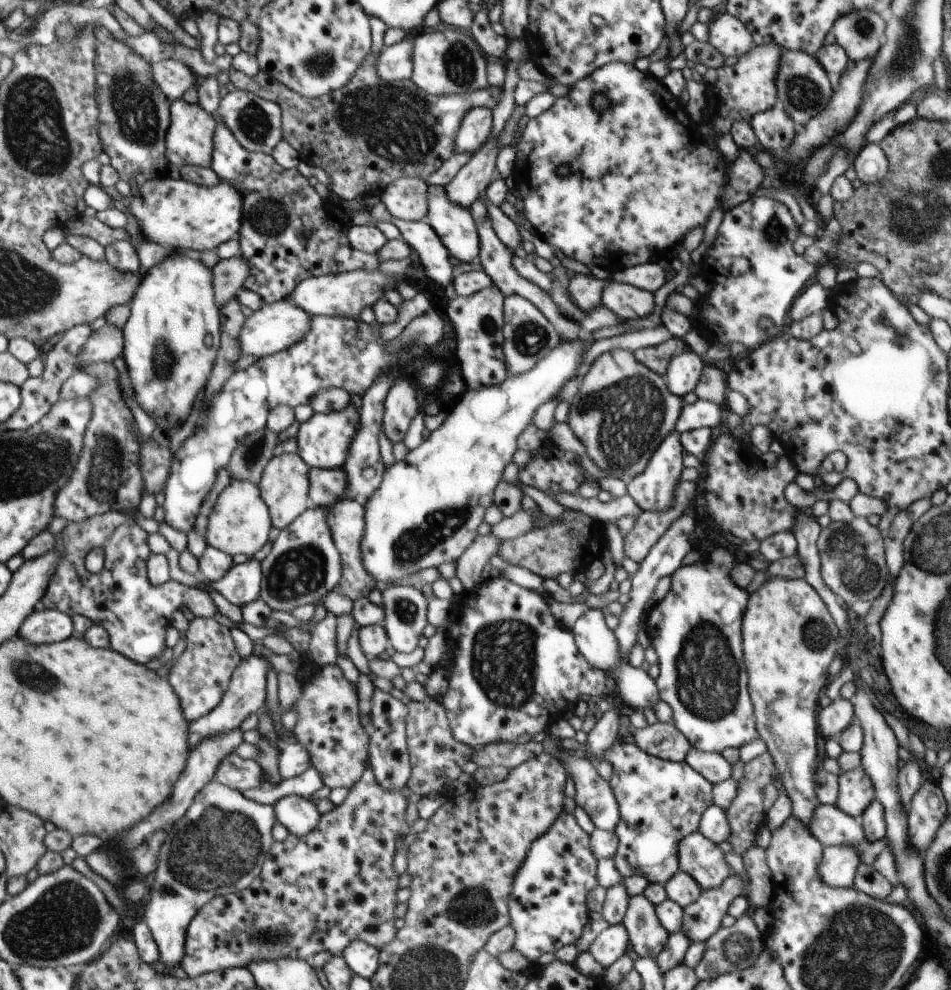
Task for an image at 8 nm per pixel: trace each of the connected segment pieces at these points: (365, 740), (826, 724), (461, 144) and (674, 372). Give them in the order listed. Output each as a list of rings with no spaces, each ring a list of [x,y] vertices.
[[[305,656],[298,658],[302,694],[294,702],[298,721],[293,729],[296,740],[308,752],[311,764],[320,772],[328,788],[354,788],[369,765],[369,729],[360,722],[359,701],[354,684],[350,684],[337,664],[316,666]]]
[[[839,696],[817,714],[817,725],[827,739],[838,738],[855,718],[854,705]]]
[[[476,107],[470,109],[462,120],[456,135],[456,152],[474,152],[486,141],[492,131],[493,114],[489,108]]]
[[[686,350],[674,356],[664,376],[670,392],[680,398],[692,392],[700,382],[704,365],[702,356],[692,350]]]

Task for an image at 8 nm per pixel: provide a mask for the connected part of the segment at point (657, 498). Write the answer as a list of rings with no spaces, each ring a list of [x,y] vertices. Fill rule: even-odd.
[[[676,430],[672,431],[656,449],[644,472],[626,484],[627,494],[642,508],[642,511],[666,512],[674,506],[676,486],[680,484],[682,469],[684,468],[682,464],[684,449],[681,443],[681,433]]]

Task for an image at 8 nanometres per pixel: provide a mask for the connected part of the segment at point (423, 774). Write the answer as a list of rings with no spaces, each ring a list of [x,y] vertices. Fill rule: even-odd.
[[[426,695],[423,699],[411,699],[406,706],[405,729],[411,764],[406,787],[421,797],[433,791],[446,790],[462,774],[464,765],[471,760],[476,748],[456,740],[440,699]]]

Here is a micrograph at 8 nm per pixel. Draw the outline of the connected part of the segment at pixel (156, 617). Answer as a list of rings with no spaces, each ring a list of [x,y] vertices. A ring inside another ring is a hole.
[[[109,512],[103,515],[92,516],[82,522],[68,521],[66,528],[55,534],[56,550],[60,552],[60,564],[56,568],[56,574],[52,576],[51,584],[47,594],[43,596],[42,602],[46,609],[56,609],[69,615],[84,616],[94,625],[102,626],[108,632],[109,643],[112,649],[122,656],[144,665],[152,658],[160,657],[164,646],[164,634],[166,626],[170,624],[166,616],[172,616],[181,606],[189,608],[194,616],[202,618],[212,618],[218,612],[208,592],[196,587],[189,587],[174,580],[161,585],[153,585],[147,575],[148,556],[148,533],[134,522],[134,518],[124,513]],[[94,548],[104,550],[104,567],[102,571],[95,575],[90,573],[84,566],[84,560],[88,552]]]

